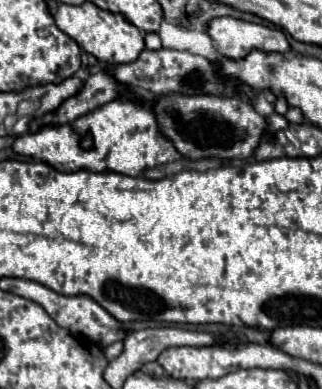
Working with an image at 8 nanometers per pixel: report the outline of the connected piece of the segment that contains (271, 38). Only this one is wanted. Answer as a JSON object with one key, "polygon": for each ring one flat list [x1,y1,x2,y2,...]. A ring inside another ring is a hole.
{"polygon":[[219,17,211,21,207,35,229,59,241,61,253,49,263,53,291,53,287,35,281,29,265,27,259,23,249,23,233,17]]}

